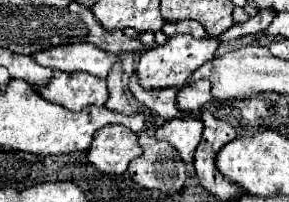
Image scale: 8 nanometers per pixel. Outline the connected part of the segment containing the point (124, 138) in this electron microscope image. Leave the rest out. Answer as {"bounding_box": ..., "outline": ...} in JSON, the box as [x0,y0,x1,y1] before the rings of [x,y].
{"bounding_box":[87,126,141,176],"outline":[[[125,126],[101,128],[101,132],[97,132],[97,136],[93,138],[87,154],[89,162],[97,170],[117,176],[121,176],[127,170],[129,162],[137,156],[141,156],[137,134],[133,134]]]}

